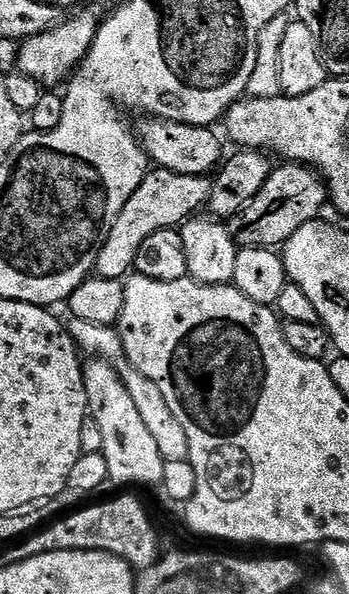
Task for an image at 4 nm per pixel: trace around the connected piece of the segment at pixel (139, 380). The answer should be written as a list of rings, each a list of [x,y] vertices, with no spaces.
[[[74,318],[68,320],[67,330],[82,352],[93,351],[89,353],[96,353],[117,371],[117,376],[123,381],[127,393],[131,393],[131,401],[135,401],[135,409],[139,409],[139,417],[143,417],[143,425],[147,425],[151,437],[155,437],[155,445],[159,445],[159,453],[165,458],[165,462],[188,459],[189,442],[183,425],[179,425],[175,413],[171,413],[171,408],[167,406],[167,400],[163,398],[163,393],[159,393],[159,385],[155,385],[155,381],[143,377],[143,373],[139,373],[139,369],[135,369],[135,365],[131,365],[131,361],[125,355],[123,341],[119,338],[116,330],[107,325],[91,325],[91,321],[79,321]]]

